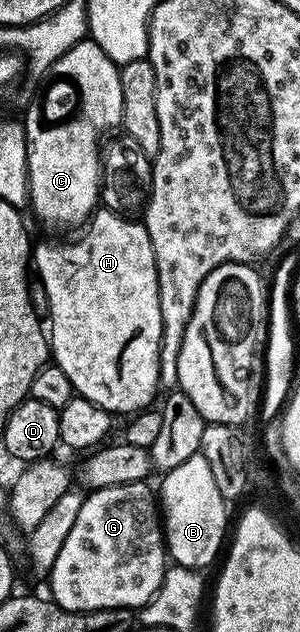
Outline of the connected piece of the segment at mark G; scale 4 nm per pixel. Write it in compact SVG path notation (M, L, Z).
M137 481L95 489L83 500L60 556L48 575L49 596L68 611L141 610L156 595L168 568L160 505L149 484Z

